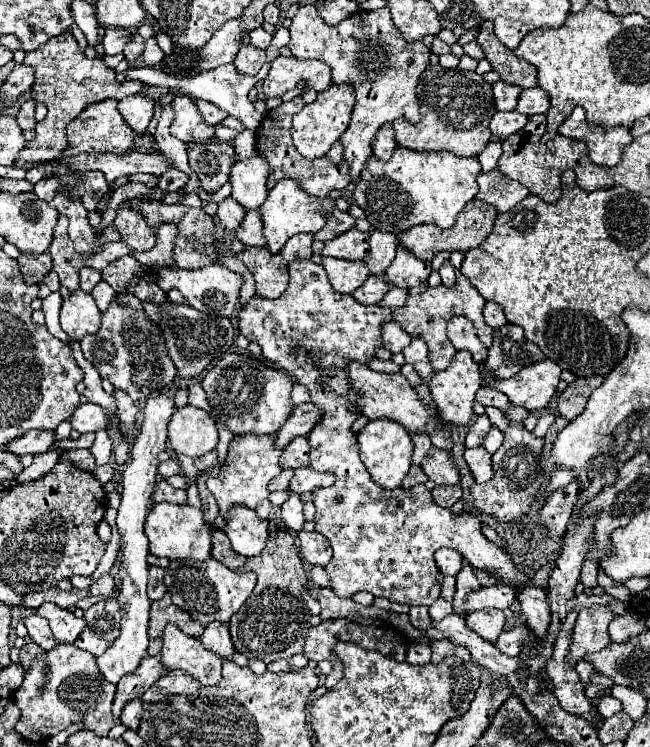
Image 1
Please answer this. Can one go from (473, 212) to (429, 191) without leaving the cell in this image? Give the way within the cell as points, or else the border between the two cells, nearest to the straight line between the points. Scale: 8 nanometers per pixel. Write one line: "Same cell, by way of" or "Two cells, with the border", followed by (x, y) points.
Two cells, with the border (397, 234), (421, 224), (434, 224), (442, 229), (449, 229), (454, 225), (456, 217), (459, 216), (460, 211), (464, 209), (468, 201), (476, 198)

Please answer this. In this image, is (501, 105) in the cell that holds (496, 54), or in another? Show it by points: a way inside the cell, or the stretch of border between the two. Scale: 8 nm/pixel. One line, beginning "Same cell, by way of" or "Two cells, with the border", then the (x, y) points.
Two cells, with the border (500, 79), (503, 79), (504, 81), (506, 81), (506, 83), (510, 83), (510, 85), (517, 85), (518, 87), (520, 87), (520, 89), (522, 89)

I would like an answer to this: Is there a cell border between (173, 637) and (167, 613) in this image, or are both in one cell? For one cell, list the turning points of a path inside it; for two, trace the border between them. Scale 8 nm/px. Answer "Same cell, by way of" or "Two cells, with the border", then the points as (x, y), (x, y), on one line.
Two cells, with the border (160, 654), (163, 647), (163, 632), (166, 628), (166, 625), (177, 625), (184, 633), (187, 633), (192, 637), (200, 638)

